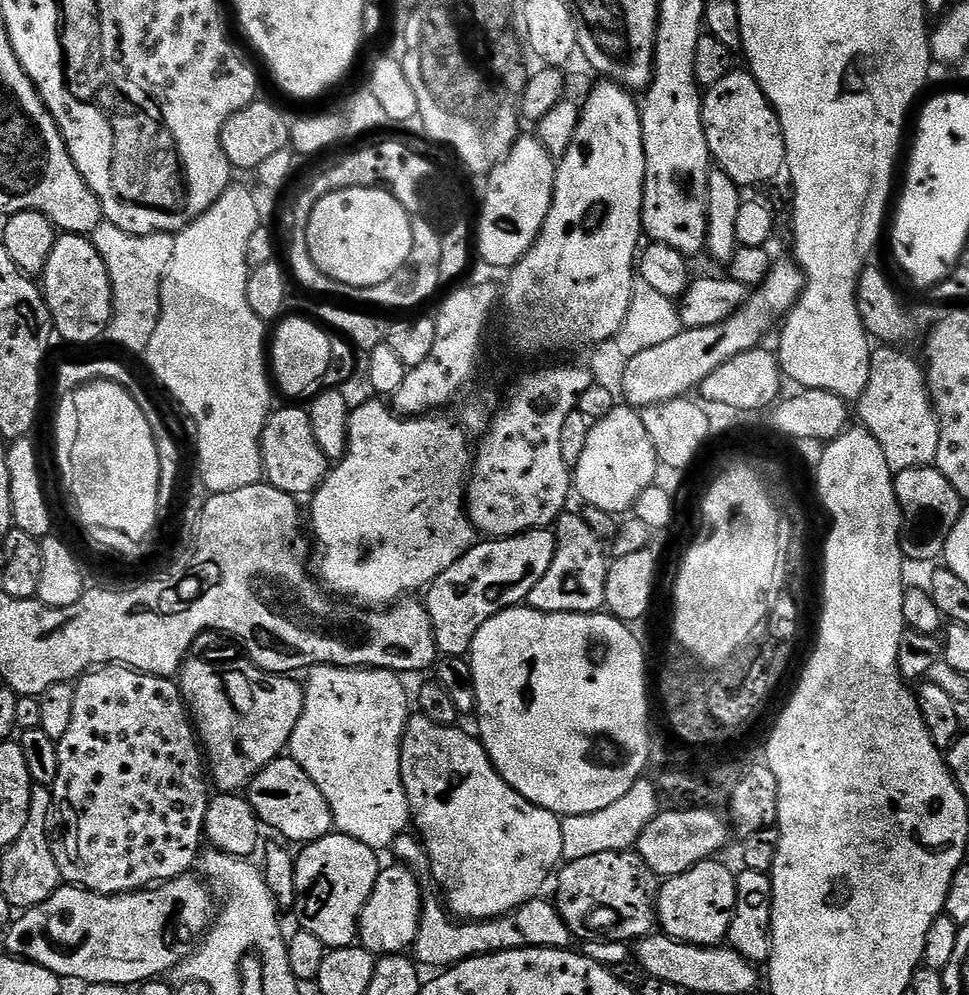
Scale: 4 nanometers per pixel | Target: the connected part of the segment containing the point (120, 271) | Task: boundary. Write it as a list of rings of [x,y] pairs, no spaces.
[[[101,222],[90,233],[90,239],[98,254],[102,254],[102,262],[106,262],[112,283],[112,321],[108,324],[107,339],[121,344],[128,352],[147,353],[150,338],[154,338],[154,330],[158,326],[160,287],[164,284],[168,267],[174,258],[176,237],[170,232],[139,236]]]

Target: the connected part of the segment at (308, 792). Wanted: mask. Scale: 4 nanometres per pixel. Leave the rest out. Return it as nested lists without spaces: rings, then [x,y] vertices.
[[[271,760],[248,784],[246,795],[261,825],[268,827],[269,824],[274,831],[281,832],[289,845],[313,844],[318,838],[331,836],[334,831],[332,811],[326,798],[322,798],[322,790],[314,786],[310,774],[306,774],[296,760]]]

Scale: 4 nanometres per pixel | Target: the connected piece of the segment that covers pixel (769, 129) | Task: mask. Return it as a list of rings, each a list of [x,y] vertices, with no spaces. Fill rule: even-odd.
[[[733,70],[703,93],[700,105],[709,157],[736,184],[768,184],[786,168],[780,120],[751,72]]]

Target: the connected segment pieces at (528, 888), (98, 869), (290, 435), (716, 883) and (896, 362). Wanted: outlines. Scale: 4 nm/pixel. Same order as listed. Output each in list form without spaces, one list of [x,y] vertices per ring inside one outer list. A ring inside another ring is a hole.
[[[423,714],[409,715],[408,725],[404,731],[402,746],[400,747],[402,782],[404,783],[406,794],[408,795],[408,807],[412,810],[414,828],[417,828],[415,831],[422,837],[422,847],[428,854],[430,876],[433,876],[433,878],[440,883],[441,890],[439,889],[439,891],[442,893],[443,899],[447,903],[449,912],[464,922],[471,922],[473,920],[493,920],[499,916],[505,916],[507,912],[512,912],[514,909],[522,907],[526,902],[537,899],[537,897],[543,893],[540,891],[543,890],[544,883],[546,883],[548,879],[548,883],[553,879],[558,865],[564,860],[564,855],[562,854],[561,817],[554,815],[553,812],[546,810],[542,806],[531,804],[526,798],[522,798],[522,794],[518,794],[518,790],[511,788],[509,784],[497,774],[496,767],[492,765],[492,760],[489,758],[487,750],[484,749],[484,745],[480,743],[479,739],[477,739],[473,733],[471,736],[470,733],[463,732],[460,728],[452,727],[456,726],[440,724],[438,721],[431,720],[429,716]]]
[[[101,664],[98,668],[93,668],[90,672],[85,672],[79,680],[75,681],[74,687],[71,683],[55,684],[50,686],[39,697],[41,704],[41,724],[40,729],[46,734],[50,734],[52,740],[57,741],[56,749],[58,750],[58,778],[51,784],[52,790],[52,815],[50,820],[50,839],[52,841],[52,853],[58,862],[58,870],[60,871],[60,879],[65,885],[75,886],[77,888],[88,888],[91,892],[101,892],[107,896],[117,896],[123,892],[134,892],[149,886],[164,883],[165,880],[176,880],[180,876],[189,875],[193,871],[194,865],[197,863],[198,857],[201,855],[202,841],[204,840],[204,819],[206,818],[206,810],[210,799],[209,781],[206,779],[206,760],[202,755],[202,745],[198,739],[198,733],[193,725],[188,705],[184,703],[184,695],[180,692],[179,683],[175,679],[166,676],[155,676],[149,672],[140,672],[136,668],[130,668],[126,664]]]
[[[303,407],[278,408],[269,415],[260,436],[260,461],[264,463],[263,479],[291,496],[311,497],[328,475],[330,462],[322,454],[314,438],[307,411]]]
[[[702,860],[684,873],[667,877],[659,885],[656,918],[663,935],[700,948],[720,946],[727,941],[736,901],[736,872],[718,860]]]
[[[880,346],[873,351],[870,382],[866,382],[866,390],[858,401],[859,423],[874,434],[893,473],[935,465],[940,433],[928,384],[924,380],[924,368],[899,350],[896,346]]]

